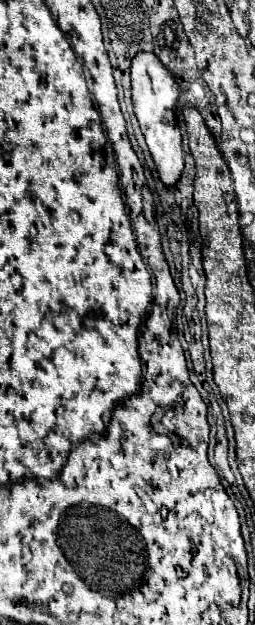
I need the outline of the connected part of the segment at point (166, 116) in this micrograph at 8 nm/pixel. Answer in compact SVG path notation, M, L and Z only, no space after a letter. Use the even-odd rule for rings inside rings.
M139 52L131 64L131 86L133 86L133 106L139 126L143 130L147 148L155 162L161 182L167 188L175 188L183 174L183 148L181 148L181 130L175 118L175 100L179 96L177 80L171 72L159 62L159 58L151 52Z

